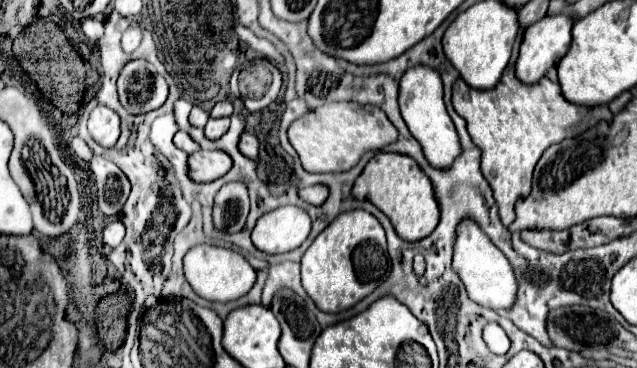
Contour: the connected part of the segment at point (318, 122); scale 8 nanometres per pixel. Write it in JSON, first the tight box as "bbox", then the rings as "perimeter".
{"bbox":[288,102,398,172],"perimeter":[[[330,102],[302,118],[294,120],[288,128],[288,140],[298,152],[306,172],[346,172],[368,150],[382,150],[398,138],[394,124],[380,108],[362,106],[354,102]]]}

